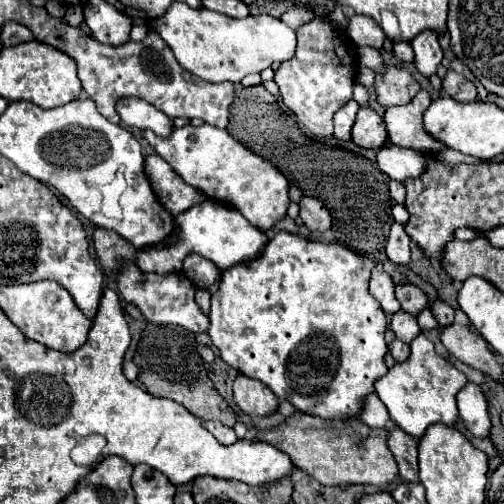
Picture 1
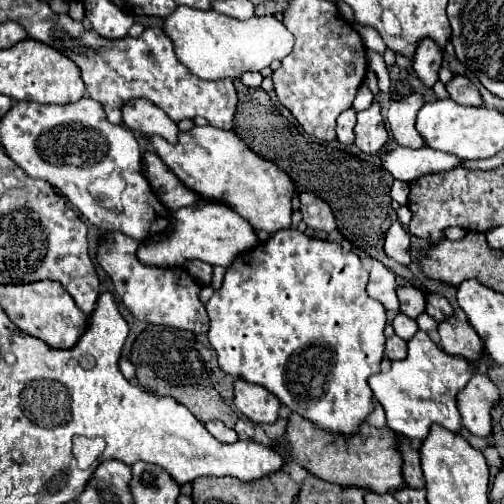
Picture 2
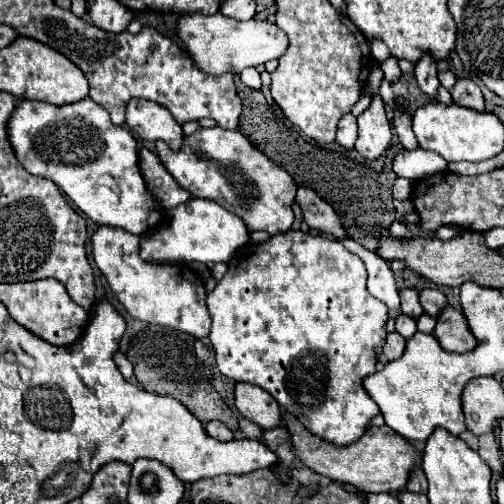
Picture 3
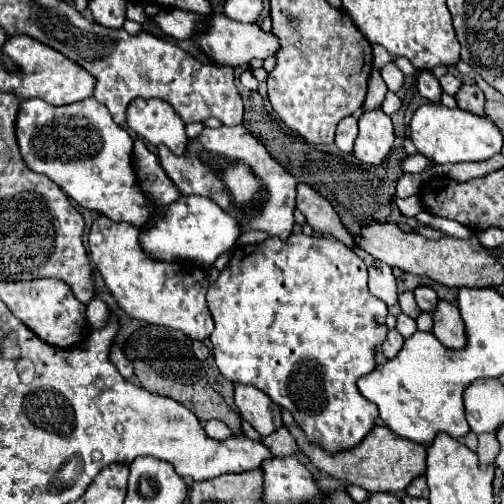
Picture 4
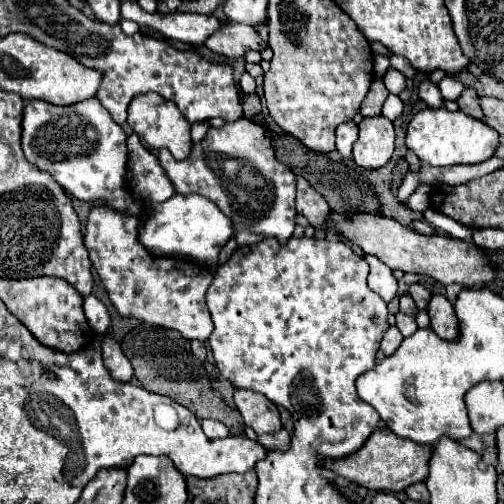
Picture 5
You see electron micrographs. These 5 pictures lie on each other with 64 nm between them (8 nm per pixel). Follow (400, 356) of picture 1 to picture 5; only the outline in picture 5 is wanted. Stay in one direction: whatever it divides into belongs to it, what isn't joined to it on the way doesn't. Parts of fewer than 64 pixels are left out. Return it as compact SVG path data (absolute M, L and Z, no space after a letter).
M390 326L390 328L386 330L386 334L384 334L384 338L382 338L380 350L382 350L386 356L390 356L390 354L400 346L402 340L404 340L404 336L400 334L400 330L398 330L396 326Z

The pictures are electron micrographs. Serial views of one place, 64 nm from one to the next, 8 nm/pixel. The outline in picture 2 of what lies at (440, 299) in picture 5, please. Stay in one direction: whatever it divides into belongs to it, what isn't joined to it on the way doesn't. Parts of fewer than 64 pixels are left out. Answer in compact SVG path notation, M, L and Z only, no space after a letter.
M454 314L438 324L442 350L452 356L464 356L476 362L482 356L482 344L476 332L466 320L458 320Z

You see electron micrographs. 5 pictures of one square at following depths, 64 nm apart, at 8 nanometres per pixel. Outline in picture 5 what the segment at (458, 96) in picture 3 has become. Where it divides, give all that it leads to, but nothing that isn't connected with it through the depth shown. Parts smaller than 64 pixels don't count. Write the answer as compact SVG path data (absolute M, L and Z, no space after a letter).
M464 90L462 96L458 98L458 106L460 106L460 110L464 114L468 114L468 116L472 116L476 120L484 118L484 114L482 114L482 110L478 106L478 94L474 90Z

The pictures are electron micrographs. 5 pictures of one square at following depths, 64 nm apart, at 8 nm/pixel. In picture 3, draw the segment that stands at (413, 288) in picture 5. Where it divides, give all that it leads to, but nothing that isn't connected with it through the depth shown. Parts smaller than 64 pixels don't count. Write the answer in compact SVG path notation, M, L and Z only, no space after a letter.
M426 288L426 290L420 292L420 304L422 304L422 308L424 308L426 314L438 316L438 312L446 306L446 296L440 290Z

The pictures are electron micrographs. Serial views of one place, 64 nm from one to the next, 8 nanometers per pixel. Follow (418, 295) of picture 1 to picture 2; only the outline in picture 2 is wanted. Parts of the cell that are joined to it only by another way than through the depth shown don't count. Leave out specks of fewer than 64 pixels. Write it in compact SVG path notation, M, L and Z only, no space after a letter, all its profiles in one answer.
M402 286L398 288L398 300L400 300L400 312L410 316L410 318L418 318L424 312L424 292L414 288L414 286Z

